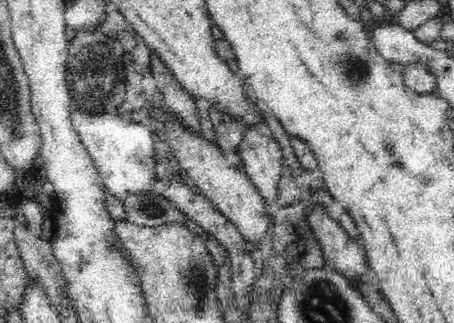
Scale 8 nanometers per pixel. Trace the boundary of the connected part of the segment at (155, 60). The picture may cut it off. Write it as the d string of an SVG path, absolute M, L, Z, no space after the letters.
M151 50L151 72L155 79L156 90L163 93L162 104L165 109L172 110L185 124L197 133L201 133L199 117L195 112L195 101L185 89L171 76L170 70L162 64L162 60Z

